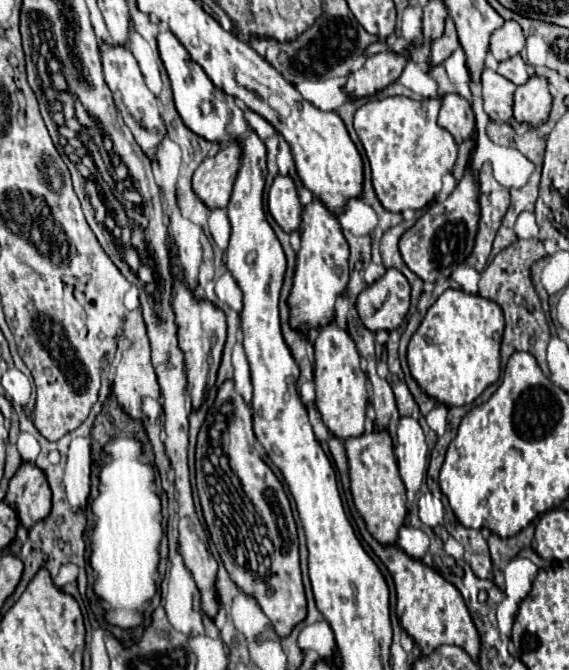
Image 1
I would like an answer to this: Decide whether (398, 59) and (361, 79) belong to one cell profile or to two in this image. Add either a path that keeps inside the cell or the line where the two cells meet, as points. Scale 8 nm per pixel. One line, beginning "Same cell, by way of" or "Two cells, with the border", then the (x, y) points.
Same cell, by way of (383, 61)

